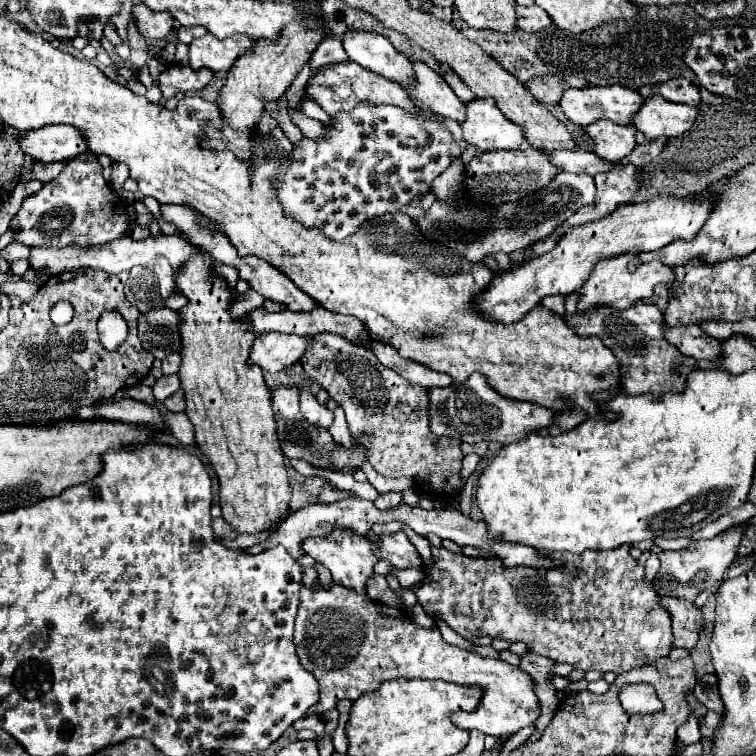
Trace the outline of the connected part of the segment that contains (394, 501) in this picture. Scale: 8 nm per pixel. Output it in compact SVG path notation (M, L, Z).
M385 493L385 495L379 495L379 499L375 501L375 507L381 511L389 511L393 507L399 507L399 503L401 503L401 493Z

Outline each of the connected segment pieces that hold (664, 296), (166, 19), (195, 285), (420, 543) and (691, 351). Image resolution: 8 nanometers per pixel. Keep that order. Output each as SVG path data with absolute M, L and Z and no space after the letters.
M659 285L657 291L655 291L655 297L643 299L645 303L657 305L661 311L667 307L667 301L669 301L669 289L667 289L667 285Z
M135 3L133 13L135 13L135 23L145 39L165 39L173 29L173 17L167 11L155 13L143 3L141 5Z
M191 259L189 267L185 267L183 273L177 277L177 289L189 299L189 305L179 311L183 319L179 327L183 339L183 361L179 369L179 379L187 401L185 413L195 425L195 437L201 453L209 459L211 467L219 477L219 499L227 523L233 529L245 533L265 531L265 527L271 527L271 523L287 515L291 487L287 481L287 469L275 433L271 393L263 381L261 369L247 363L249 347L253 347L255 335L247 331L247 325L241 319L233 319L227 313L227 305L233 299L233 291L221 279L209 277L209 263L197 263L197 259Z
M406 525L404 526L404 533L408 536L409 540L412 541L413 545L415 545L418 553L423 559L425 567L427 569L430 569L434 561L431 554L432 546L429 541L424 536L416 534L411 528Z
M699 325L689 327L663 327L663 337L671 345L675 345L683 355L695 357L695 359L717 359L721 353L719 341L709 337Z

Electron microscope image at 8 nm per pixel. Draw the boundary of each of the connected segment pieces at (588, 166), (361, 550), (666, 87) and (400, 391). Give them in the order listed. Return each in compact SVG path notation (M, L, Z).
M551 151L549 159L561 167L563 171L569 173L587 173L587 175L597 175L597 173L605 173L611 171L613 165L605 159L601 159L597 153L591 151Z
M337 529L327 537L317 537L317 539L305 539L303 551L311 555L317 563L327 567L333 575L333 581L343 585L345 589L351 589L359 595L367 593L367 581L369 577L375 575L373 567L379 561L375 555L375 545L365 537L365 535L353 535L345 529Z
M673 79L669 83L659 83L659 85L647 85L639 89L641 97L651 97L651 95L661 95L671 103L683 103L689 107L699 107L701 105L701 95L699 87L695 87L687 79Z
M337 333L315 335L301 365L343 407L353 439L365 447L367 461L379 475L409 477L423 495L433 499L451 499L463 489L461 441L431 433L427 389L401 379L397 371L381 365L373 351L353 345Z

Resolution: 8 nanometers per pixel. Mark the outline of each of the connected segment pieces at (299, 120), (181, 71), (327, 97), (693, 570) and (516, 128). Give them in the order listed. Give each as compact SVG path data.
M289 109L288 114L292 122L301 130L301 132L309 139L319 141L323 139L325 128L320 121L306 117L299 110Z
M173 65L169 69L165 69L159 79L157 79L157 85L161 87L163 91L163 97L169 99L173 97L175 93L185 93L185 91L191 91L191 89L201 89L205 87L211 79L213 79L213 71L209 69L191 69L191 67L185 67L185 65Z
M339 63L339 67L327 67L325 71L317 71L307 87L305 93L309 99L313 99L315 103L319 103L323 107L323 111L327 115L337 115L339 111L353 111L355 105L359 103L367 103L367 105L397 105L407 113L417 113L417 107L413 105L413 101L409 99L407 91L401 91L401 87L397 87L395 83L389 83L387 79L381 79L381 75L373 75L371 71L365 71L361 65L357 63Z
M749 523L745 525L737 525L737 527L729 527L723 533L719 533L713 539L699 539L689 543L685 549L679 551L661 551L659 553L659 561L661 567L655 575L653 587L659 595L667 595L667 597L681 597L687 601L693 601L703 589L713 587L715 583L723 581L727 577L727 569L733 563L737 549L739 549L739 541L745 533Z
M493 99L467 103L467 119L461 127L465 141L479 151L519 149L525 143L525 129L507 119Z

